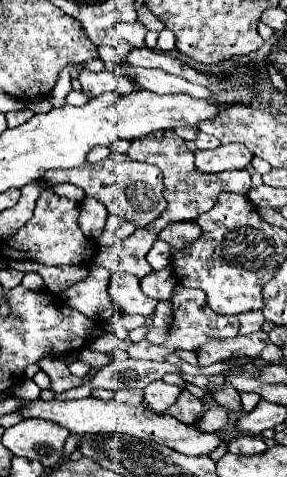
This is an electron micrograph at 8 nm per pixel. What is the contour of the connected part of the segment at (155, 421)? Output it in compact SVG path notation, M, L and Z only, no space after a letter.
M38 397L34 401L24 401L22 407L18 409L18 413L24 419L28 419L28 417L50 419L50 421L66 427L70 433L126 433L126 435L132 435L138 439L146 439L146 441L154 441L154 443L172 447L184 455L210 455L224 441L222 431L202 433L168 415L158 415L150 409L144 409L142 405L132 407L132 405L120 403L116 399L102 401L102 399L86 397L86 399L76 399L76 401L58 401L58 399L44 401Z

